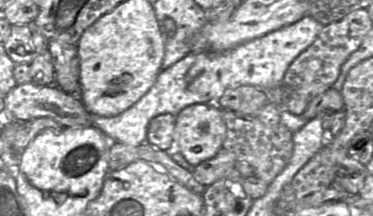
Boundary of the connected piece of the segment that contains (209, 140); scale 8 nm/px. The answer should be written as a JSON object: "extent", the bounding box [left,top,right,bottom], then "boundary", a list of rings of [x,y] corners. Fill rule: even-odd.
{"extent":[169,104,226,167],"boundary":[[[193,104],[176,115],[173,144],[169,149],[176,148],[194,167],[202,161],[214,157],[222,148],[225,138],[226,125],[221,108],[217,104]]]}

